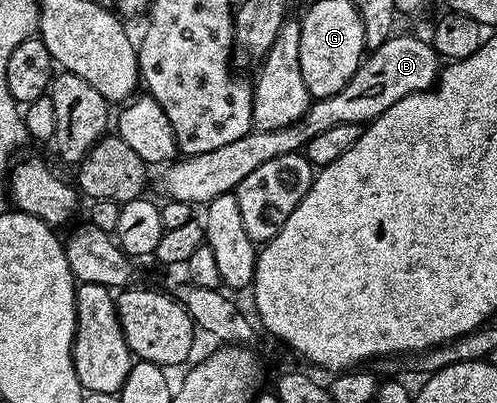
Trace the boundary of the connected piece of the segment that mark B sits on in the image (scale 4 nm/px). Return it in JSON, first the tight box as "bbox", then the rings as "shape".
{"bbox":[165,36,443,206],"shape":[[[390,36],[383,46],[372,49],[361,61],[357,72],[333,96],[322,100],[314,99],[308,110],[291,126],[279,130],[251,130],[243,138],[231,142],[227,146],[219,146],[219,150],[207,150],[207,154],[185,156],[168,165],[169,173],[165,176],[165,188],[174,200],[182,200],[185,204],[204,206],[209,201],[219,198],[219,194],[233,192],[259,166],[271,162],[271,158],[279,158],[283,154],[301,152],[323,130],[331,130],[331,126],[344,124],[368,125],[383,115],[395,102],[404,96],[416,92],[427,92],[437,83],[443,67],[442,57],[438,56],[428,39],[420,40],[417,36]]]}

